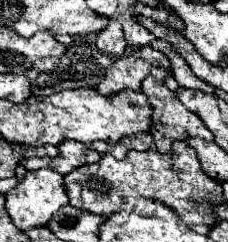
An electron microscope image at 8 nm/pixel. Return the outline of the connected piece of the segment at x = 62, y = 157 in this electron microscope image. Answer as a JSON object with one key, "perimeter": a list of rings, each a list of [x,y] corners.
{"perimeter":[[[64,141],[58,145],[60,149],[60,155],[54,157],[54,159],[40,159],[40,157],[30,157],[30,159],[22,159],[20,165],[26,167],[26,169],[40,169],[40,167],[50,167],[54,171],[60,171],[64,173],[64,169],[72,171],[80,165],[86,165],[86,163],[98,163],[100,161],[100,153],[88,149],[86,145],[82,143],[76,143],[76,141]]]}

